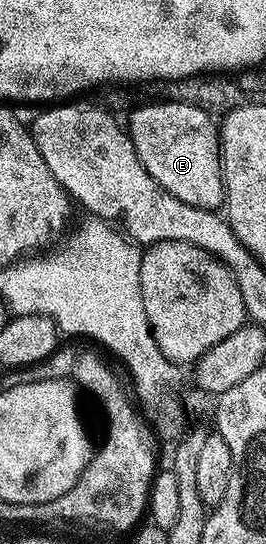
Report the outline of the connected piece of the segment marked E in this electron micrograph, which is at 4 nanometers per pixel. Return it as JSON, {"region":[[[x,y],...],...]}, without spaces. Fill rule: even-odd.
{"region":[[[148,101],[129,117],[128,123],[126,119],[126,130],[142,165],[146,165],[150,177],[154,177],[162,189],[174,193],[174,197],[178,197],[178,201],[186,201],[186,205],[220,209],[226,203],[224,165],[220,162],[220,132],[217,124],[212,124],[212,119],[209,112],[189,103]]]}

